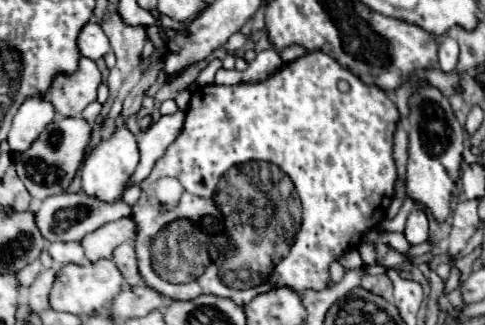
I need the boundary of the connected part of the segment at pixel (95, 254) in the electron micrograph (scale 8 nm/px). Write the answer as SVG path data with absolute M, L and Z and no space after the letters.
M122 217L118 221L106 223L102 229L90 233L90 237L84 237L82 241L88 261L96 263L100 259L112 259L114 249L126 241L132 241L136 237L136 231L138 227L132 217Z

